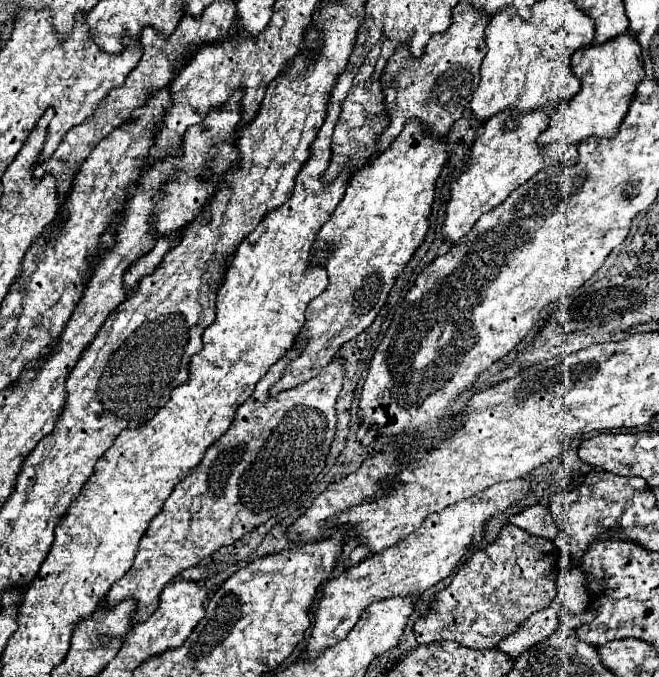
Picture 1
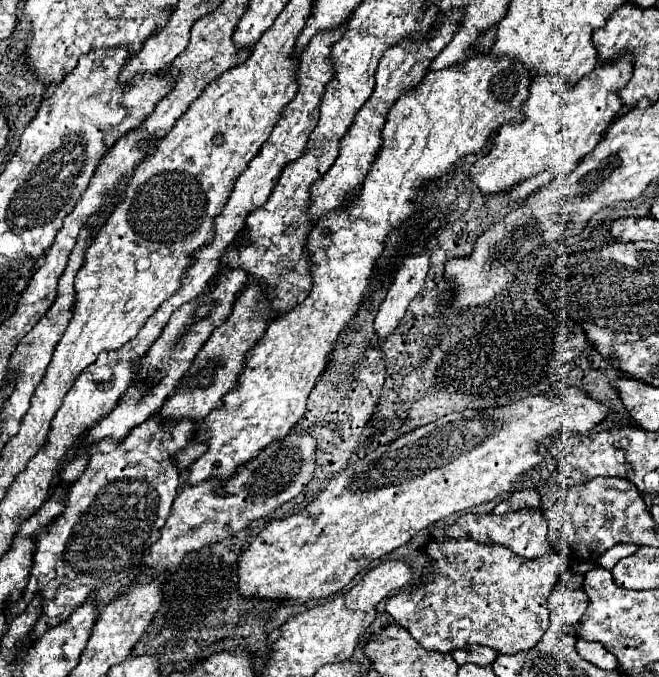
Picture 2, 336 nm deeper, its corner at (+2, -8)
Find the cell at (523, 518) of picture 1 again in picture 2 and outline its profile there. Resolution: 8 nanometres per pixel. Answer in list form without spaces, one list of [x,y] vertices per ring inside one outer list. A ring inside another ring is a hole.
[[[520,490],[514,492],[510,498],[498,502],[494,506],[494,514],[504,514],[504,512],[512,512],[512,510],[520,510],[520,508],[540,508],[540,494],[536,490]]]

